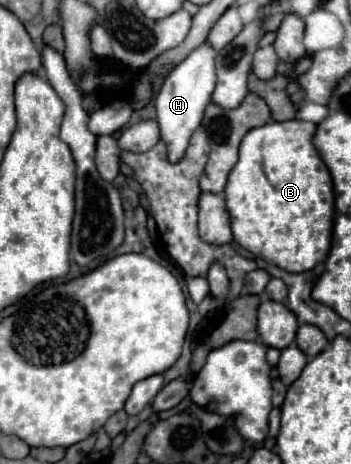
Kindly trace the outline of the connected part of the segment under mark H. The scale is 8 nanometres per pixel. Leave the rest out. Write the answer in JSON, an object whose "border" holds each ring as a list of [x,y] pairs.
{"border":[[[207,44],[195,48],[177,68],[169,72],[159,94],[155,96],[155,120],[159,124],[161,142],[167,148],[167,160],[177,162],[185,156],[191,134],[201,126],[203,112],[211,102],[215,88],[215,50]]]}

